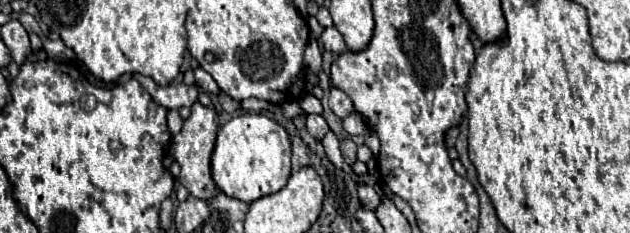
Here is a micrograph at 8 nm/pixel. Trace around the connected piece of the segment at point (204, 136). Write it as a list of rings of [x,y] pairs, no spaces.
[[[195,103],[191,107],[191,117],[183,123],[181,133],[177,133],[171,141],[169,151],[173,153],[175,161],[181,165],[181,175],[179,175],[179,183],[187,187],[187,191],[197,197],[197,199],[213,199],[219,189],[211,177],[211,155],[213,155],[213,147],[215,147],[215,137],[217,137],[217,129],[219,129],[219,119],[217,113],[213,109],[203,107],[201,103]]]

